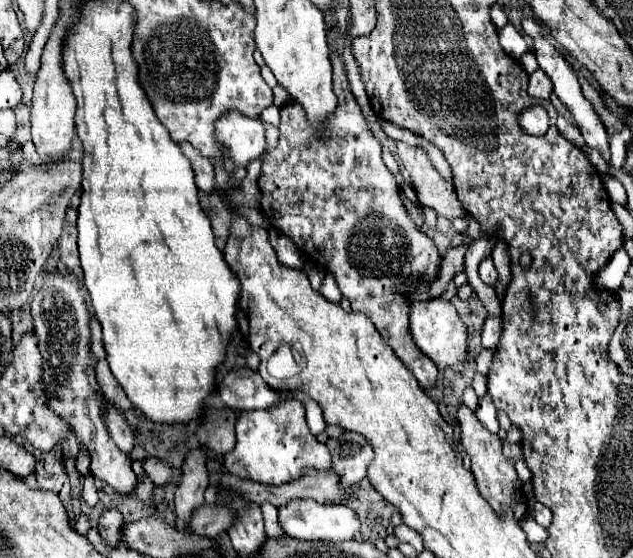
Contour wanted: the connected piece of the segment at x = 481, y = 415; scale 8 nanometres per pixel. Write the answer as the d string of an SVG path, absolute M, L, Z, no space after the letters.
M485 395L481 401L479 401L479 407L475 411L477 419L491 431L491 433L497 433L499 431L499 423L497 423L497 409L491 401L489 395Z

